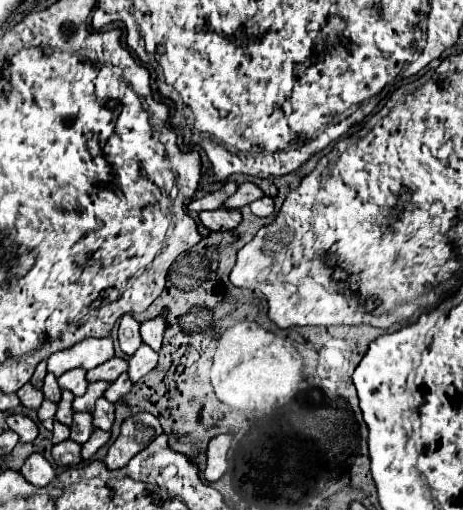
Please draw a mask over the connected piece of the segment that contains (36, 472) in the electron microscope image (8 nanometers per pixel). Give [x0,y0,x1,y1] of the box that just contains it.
[21,452,55,486]

